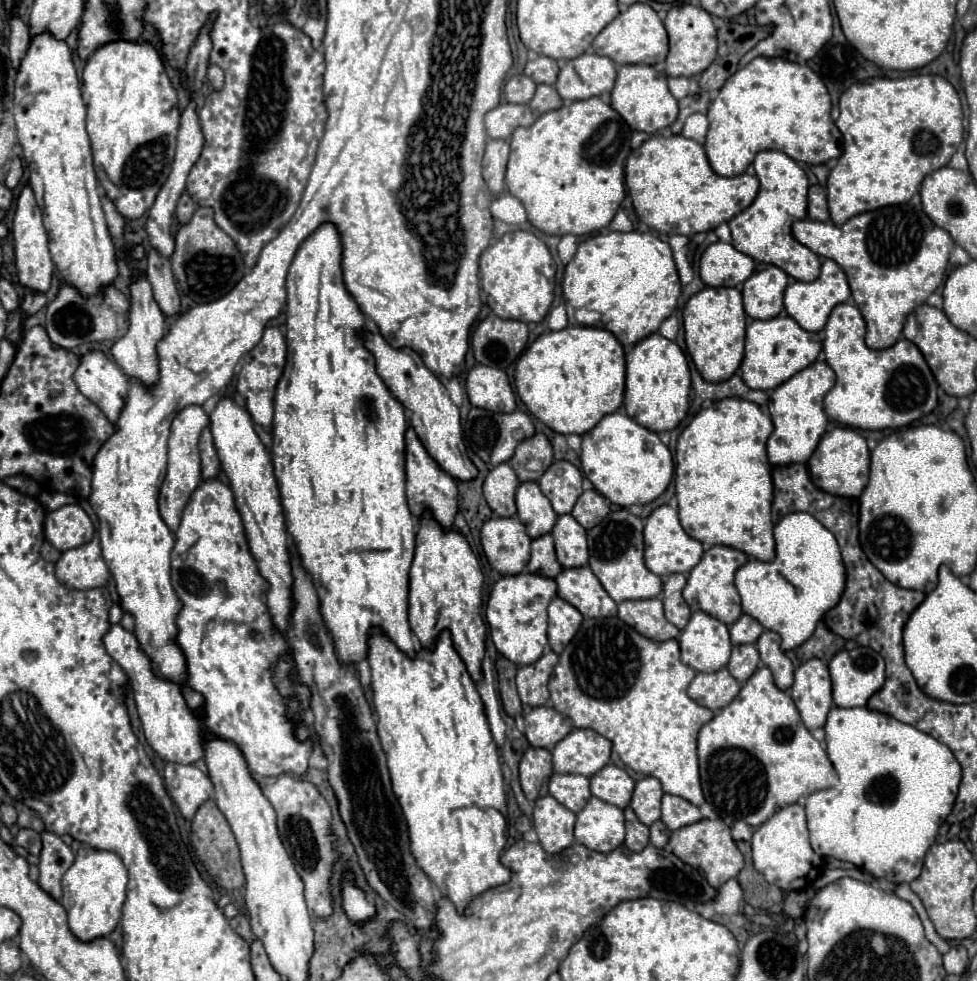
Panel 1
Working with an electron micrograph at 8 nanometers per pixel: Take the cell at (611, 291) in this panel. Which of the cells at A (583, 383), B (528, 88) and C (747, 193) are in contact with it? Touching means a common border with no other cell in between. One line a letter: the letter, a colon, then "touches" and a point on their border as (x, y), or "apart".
A: touches (601, 328)
B: apart
C: touches (657, 233)

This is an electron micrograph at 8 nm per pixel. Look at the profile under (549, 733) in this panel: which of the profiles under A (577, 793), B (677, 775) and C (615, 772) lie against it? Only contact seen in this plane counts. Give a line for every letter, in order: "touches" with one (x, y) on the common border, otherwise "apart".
A: apart
B: touches (562, 714)
C: apart

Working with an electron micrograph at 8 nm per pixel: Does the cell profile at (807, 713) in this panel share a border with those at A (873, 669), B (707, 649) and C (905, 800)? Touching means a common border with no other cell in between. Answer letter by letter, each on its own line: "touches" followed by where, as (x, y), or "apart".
A: touches (831, 683)
B: apart
C: touches (827, 715)

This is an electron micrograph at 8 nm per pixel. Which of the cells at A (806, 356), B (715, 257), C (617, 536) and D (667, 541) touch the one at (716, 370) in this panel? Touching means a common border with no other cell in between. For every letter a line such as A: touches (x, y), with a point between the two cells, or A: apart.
A: touches (743, 346)
B: touches (723, 286)
C: apart
D: apart

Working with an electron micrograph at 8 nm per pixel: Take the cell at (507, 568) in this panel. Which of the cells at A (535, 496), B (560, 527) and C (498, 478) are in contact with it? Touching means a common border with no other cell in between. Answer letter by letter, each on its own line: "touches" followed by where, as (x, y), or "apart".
A: touches (524, 526)
B: apart
C: touches (504, 516)

